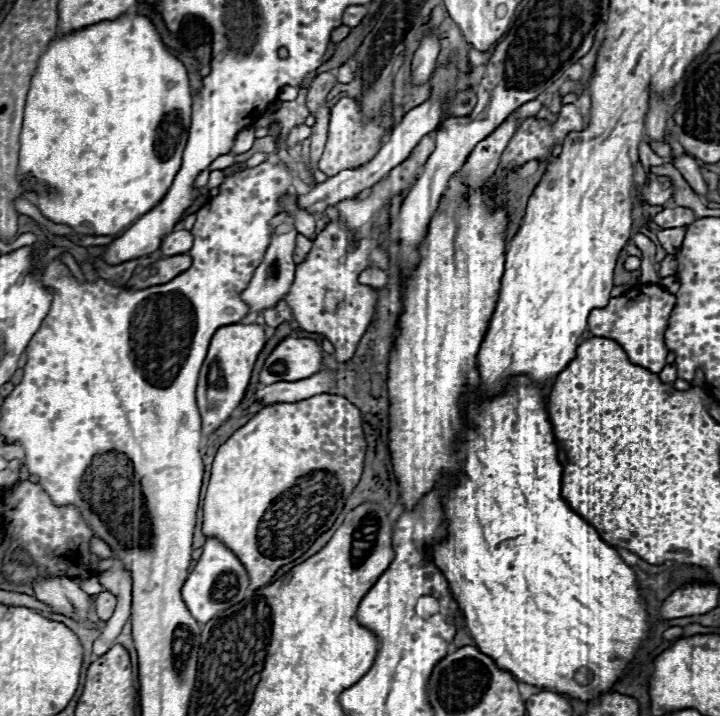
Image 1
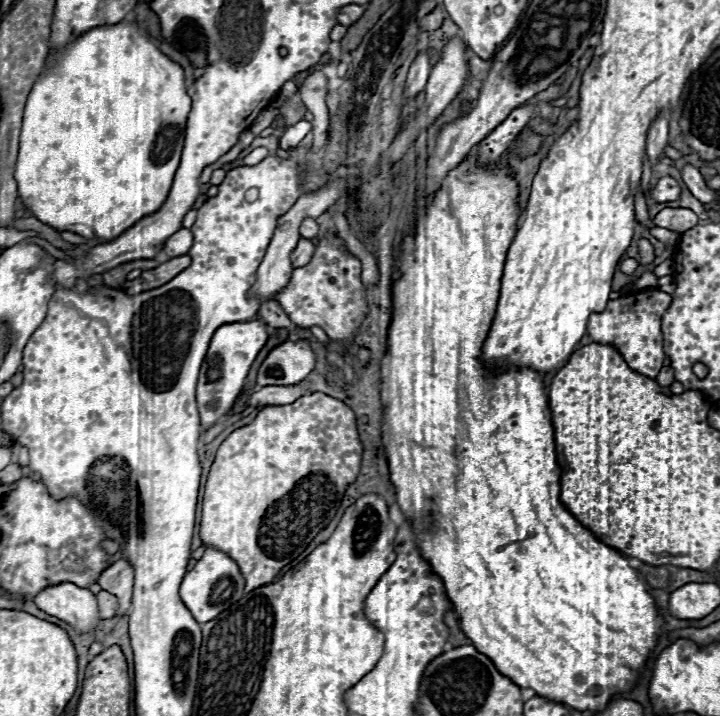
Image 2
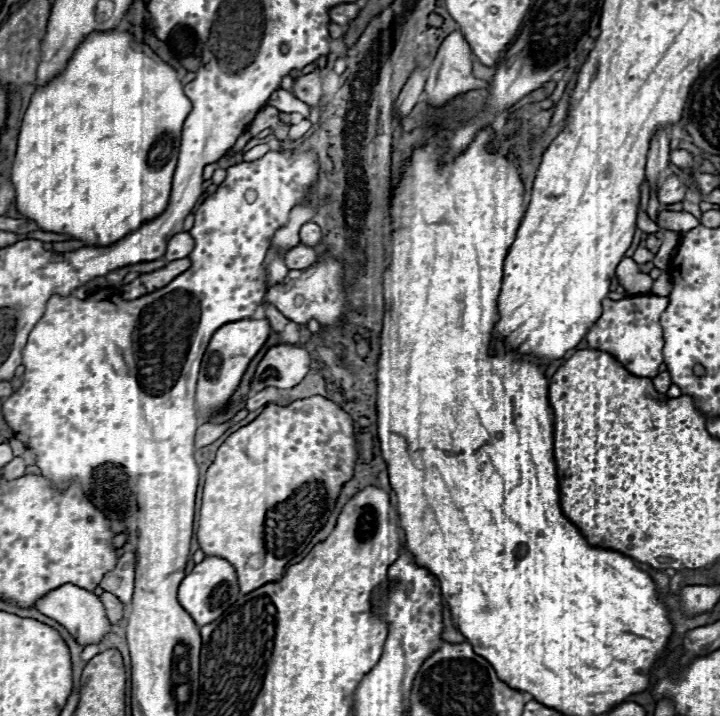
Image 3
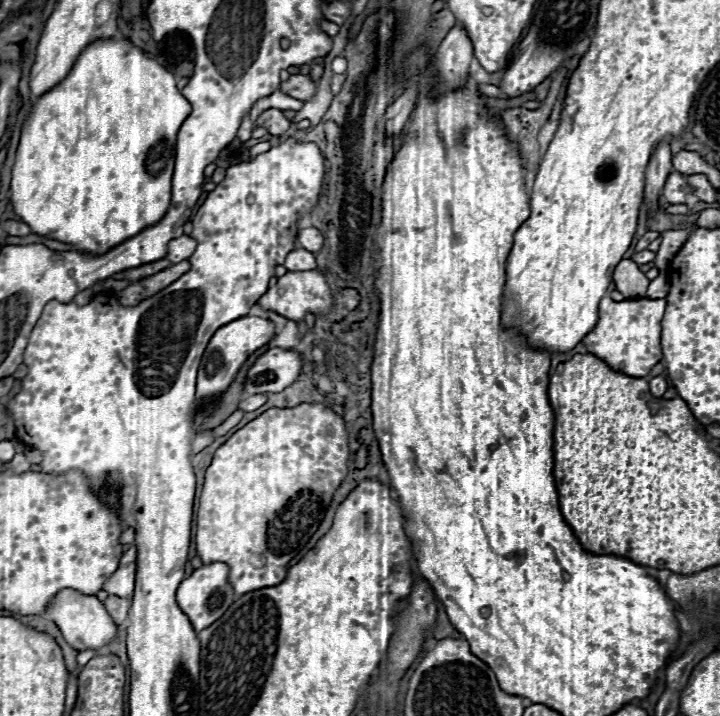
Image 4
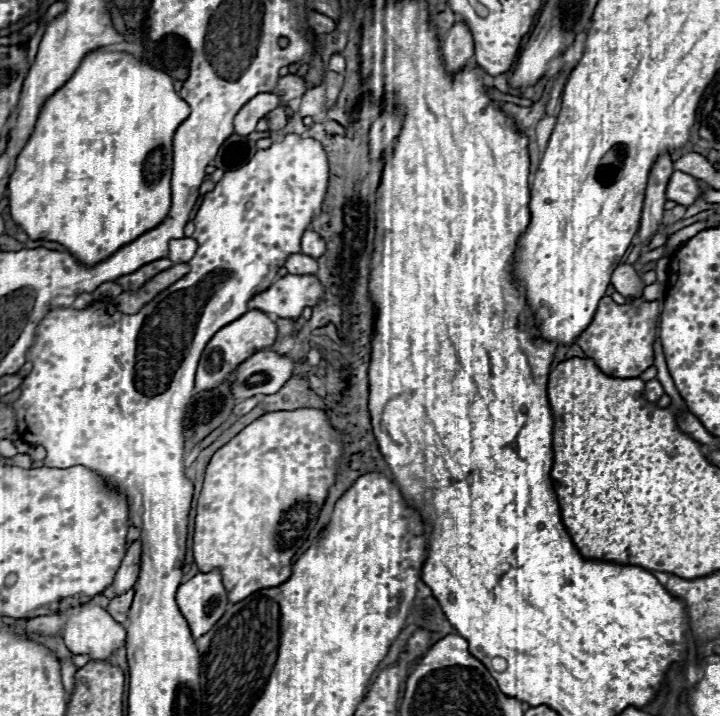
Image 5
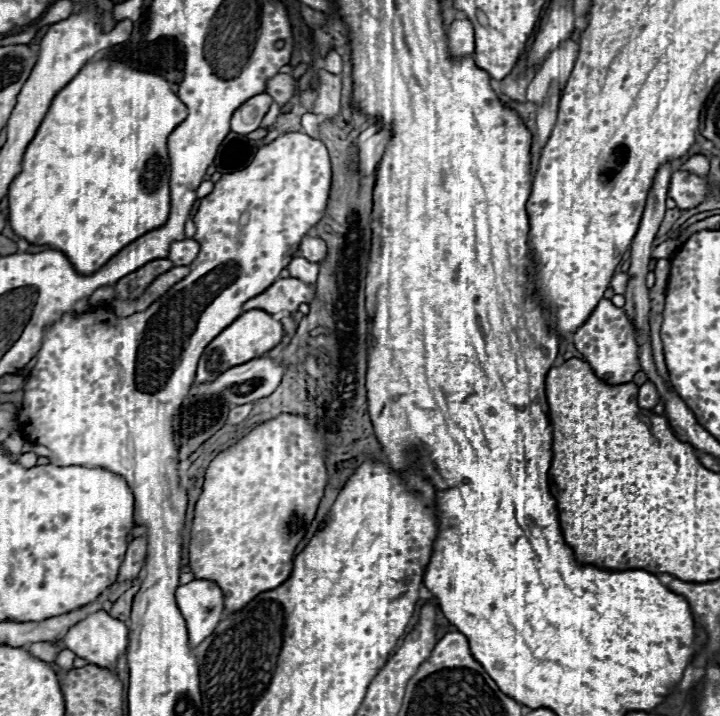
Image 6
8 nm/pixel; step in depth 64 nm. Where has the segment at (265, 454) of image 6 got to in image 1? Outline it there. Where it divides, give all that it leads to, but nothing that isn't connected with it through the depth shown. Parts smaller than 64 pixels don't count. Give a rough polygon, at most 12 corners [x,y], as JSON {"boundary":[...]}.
{"boundary":[[270,404],[218,448],[202,534],[250,590],[334,524],[362,414]]}

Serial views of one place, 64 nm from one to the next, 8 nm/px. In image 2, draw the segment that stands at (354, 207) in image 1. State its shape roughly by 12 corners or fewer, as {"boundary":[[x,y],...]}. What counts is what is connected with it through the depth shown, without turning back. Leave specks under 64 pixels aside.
{"boundary":[[334,234],[272,298],[348,346],[368,308]]}

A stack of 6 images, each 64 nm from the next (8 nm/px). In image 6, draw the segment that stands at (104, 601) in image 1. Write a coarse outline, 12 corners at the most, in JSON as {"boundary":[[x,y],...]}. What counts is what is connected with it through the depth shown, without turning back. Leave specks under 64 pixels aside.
{"boundary":[[138,584],[126,590],[112,606],[112,616],[126,622]]}

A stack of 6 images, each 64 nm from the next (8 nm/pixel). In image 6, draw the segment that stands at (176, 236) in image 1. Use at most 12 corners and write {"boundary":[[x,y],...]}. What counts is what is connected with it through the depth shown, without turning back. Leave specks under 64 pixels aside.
{"boundary":[[186,238],[170,246],[174,266],[190,266],[200,244]]}

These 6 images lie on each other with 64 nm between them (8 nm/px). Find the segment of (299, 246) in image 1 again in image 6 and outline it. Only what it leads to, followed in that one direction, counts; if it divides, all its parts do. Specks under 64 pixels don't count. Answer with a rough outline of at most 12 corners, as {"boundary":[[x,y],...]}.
{"boundary":[[292,258],[288,272],[292,278],[314,284],[318,264]]}

